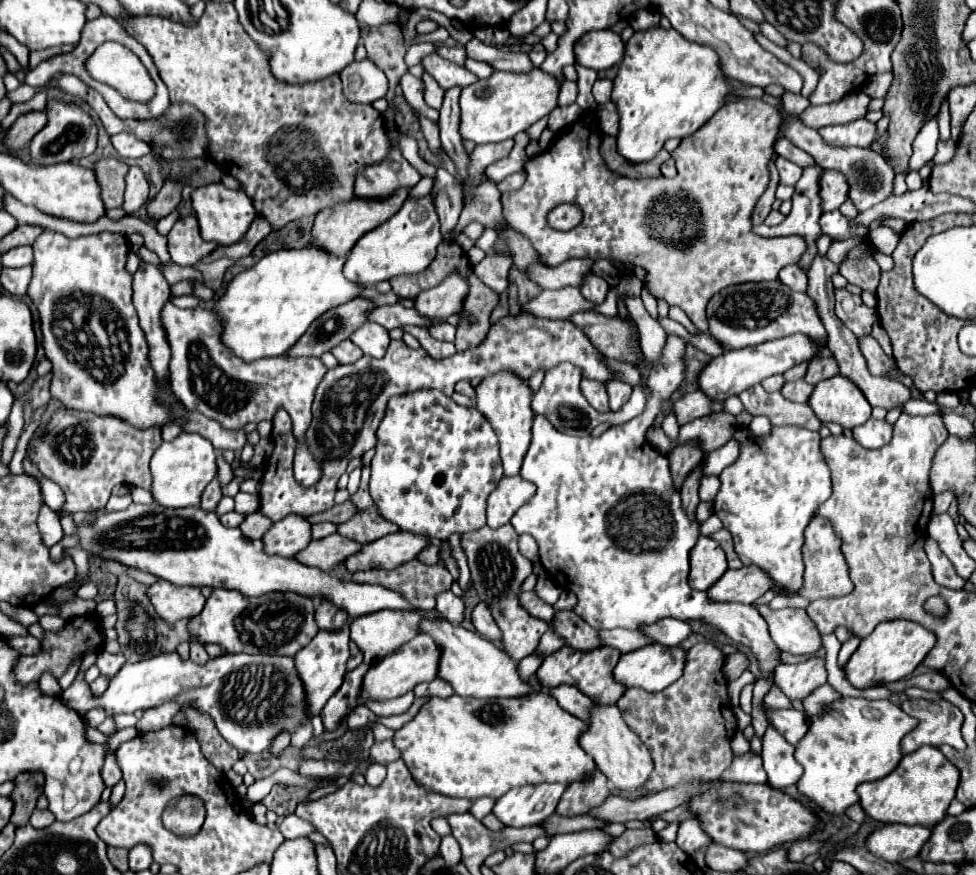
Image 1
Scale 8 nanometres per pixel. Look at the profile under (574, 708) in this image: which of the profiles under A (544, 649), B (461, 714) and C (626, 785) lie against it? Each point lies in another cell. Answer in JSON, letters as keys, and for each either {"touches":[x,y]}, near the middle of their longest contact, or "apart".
{"A":"apart","B":{"touches":[563,707]},"C":{"touches":[591,712]}}

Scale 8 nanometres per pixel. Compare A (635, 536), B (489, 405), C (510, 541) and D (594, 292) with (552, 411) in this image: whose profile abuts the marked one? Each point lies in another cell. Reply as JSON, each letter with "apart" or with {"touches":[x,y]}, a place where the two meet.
{"A":{"touches":[557,428]},"B":{"touches":[530,404]},"C":"apart","D":"apart"}

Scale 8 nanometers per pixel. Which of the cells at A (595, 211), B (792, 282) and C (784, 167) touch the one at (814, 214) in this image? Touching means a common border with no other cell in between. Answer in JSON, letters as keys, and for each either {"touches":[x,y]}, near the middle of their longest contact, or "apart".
{"A":{"touches":[804,246]},"B":{"touches":[801,268]},"C":{"touches":[799,178]}}

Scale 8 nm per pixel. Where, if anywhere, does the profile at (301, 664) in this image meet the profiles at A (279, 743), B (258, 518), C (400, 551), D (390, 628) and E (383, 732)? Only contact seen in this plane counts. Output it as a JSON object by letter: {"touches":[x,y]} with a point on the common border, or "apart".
{"A":"apart","B":"apart","C":"apart","D":{"touches":[348,633]},"E":"apart"}

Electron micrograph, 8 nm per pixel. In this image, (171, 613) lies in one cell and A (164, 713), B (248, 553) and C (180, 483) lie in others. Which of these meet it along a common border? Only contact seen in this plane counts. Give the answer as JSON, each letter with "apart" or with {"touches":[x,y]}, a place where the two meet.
{"A":"apart","B":{"touches":[178,585]},"C":"apart"}

